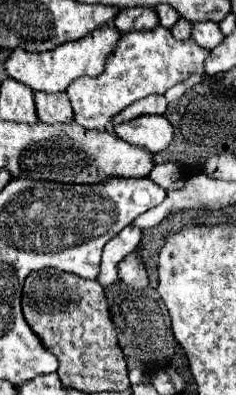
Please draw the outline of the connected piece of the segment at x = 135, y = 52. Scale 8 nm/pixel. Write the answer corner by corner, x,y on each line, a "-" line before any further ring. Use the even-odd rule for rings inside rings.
162,26
150,32
122,34
100,76
78,78
68,86
66,94
74,108
74,120
88,130
108,130
112,118
132,102
148,94
164,94
170,86
186,80
190,74
204,74
204,60
208,54
208,50
196,46
192,40
174,40
170,30

